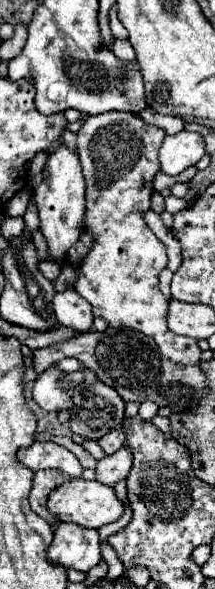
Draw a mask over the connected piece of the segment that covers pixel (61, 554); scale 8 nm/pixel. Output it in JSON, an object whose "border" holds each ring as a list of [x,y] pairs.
{"border":[[[70,522],[58,524],[48,548],[48,560],[64,568],[88,572],[100,562],[98,530],[88,530]]]}

